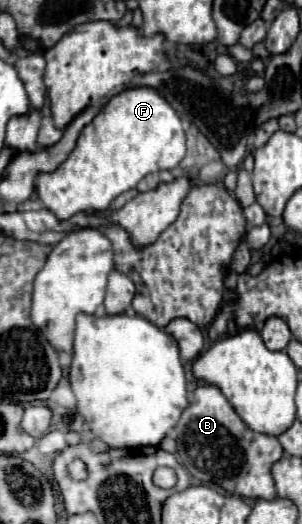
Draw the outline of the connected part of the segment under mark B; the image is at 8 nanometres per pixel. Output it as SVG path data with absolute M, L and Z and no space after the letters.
M213 384L197 386L193 402L183 410L177 430L177 458L191 476L203 484L217 484L229 494L243 498L275 498L271 466L281 460L283 448L277 438L253 432L233 410L229 400Z

